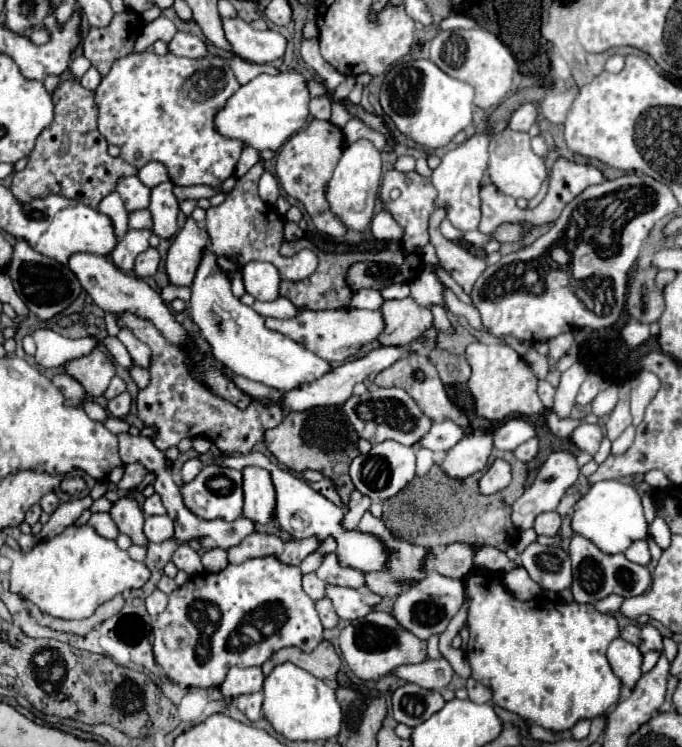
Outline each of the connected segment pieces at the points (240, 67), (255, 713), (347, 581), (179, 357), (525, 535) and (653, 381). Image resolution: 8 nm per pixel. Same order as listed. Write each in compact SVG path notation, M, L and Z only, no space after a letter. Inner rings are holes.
M235 56L235 58L231 60L231 70L235 72L239 84L247 84L249 80L257 78L259 74L277 74L277 72L279 72L279 70L273 68L271 64L263 64L263 66L261 66L261 64L251 64L251 62L247 62L247 60L239 58L239 56Z
M255 692L255 694L243 694L239 698L235 698L235 706L251 720L259 720L261 716L261 702L263 702L263 694Z
M329 554L323 564L317 570L317 576L327 582L327 584L335 584L335 586L347 586L347 588L363 588L365 586L365 576L363 572L357 572L353 568L341 568L337 564L337 556Z
M125 312L119 316L119 326L131 328L133 334L145 342L151 348L151 382L147 388L139 390L135 404L137 404L137 416L143 420L145 426L151 426L157 430L155 436L151 436L153 444L165 452L171 446L177 446L183 438L207 438L215 442L221 454L247 454L251 448L263 438L265 430L275 428L281 424L285 410L279 406L283 394L279 390L267 388L263 384L245 380L243 376L233 374L227 368L221 368L221 372L243 392L251 398L249 406L241 410L233 402L217 396L209 386L201 384L193 378L191 366L185 362L189 356L189 350L185 346L165 344L163 334L153 326L151 320L139 318L131 312Z
M529 528L529 530L523 530L521 534L519 534L519 540L517 540L517 544L515 544L515 548L517 548L517 554L521 554L531 542L535 542L537 540L537 532L533 530L533 528Z
M639 372L631 380L631 416L633 416L635 426L641 424L645 408L657 394L659 386L661 386L661 382L653 372Z

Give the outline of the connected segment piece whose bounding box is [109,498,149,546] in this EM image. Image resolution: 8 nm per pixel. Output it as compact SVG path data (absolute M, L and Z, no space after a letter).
M133 498L117 500L109 514L111 514L113 522L117 524L119 532L127 534L133 540L133 544L139 544L139 546L149 544L149 540L143 534L143 512Z

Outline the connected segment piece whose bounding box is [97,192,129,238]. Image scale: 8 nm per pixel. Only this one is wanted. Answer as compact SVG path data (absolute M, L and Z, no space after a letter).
M111 192L107 194L99 206L97 206L97 212L105 214L111 218L111 224L113 224L113 232L117 238L125 236L125 232L129 230L129 218L127 218L127 210L123 206L123 200L117 192Z

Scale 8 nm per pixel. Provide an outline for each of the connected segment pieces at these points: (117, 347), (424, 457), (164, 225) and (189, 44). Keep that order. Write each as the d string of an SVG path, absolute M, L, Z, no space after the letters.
M107 336L107 338L103 340L103 344L107 346L107 350L111 352L111 356L113 356L113 358L123 366L123 368L131 368L131 366L133 366L133 360L131 360L127 348L125 348L117 338Z
M419 448L417 450L417 474L423 476L425 474L425 468L431 468L433 466L433 452L425 450L425 448Z
M163 182L151 190L151 206L153 214L153 232L159 238L173 238L177 232L177 214L179 214L179 202L173 194L173 184Z
M177 32L175 38L169 42L169 50L175 56L185 56L185 58L205 58L209 56L207 44L197 38L195 34L187 34L187 32Z

